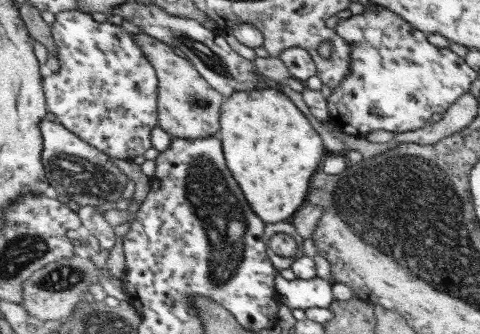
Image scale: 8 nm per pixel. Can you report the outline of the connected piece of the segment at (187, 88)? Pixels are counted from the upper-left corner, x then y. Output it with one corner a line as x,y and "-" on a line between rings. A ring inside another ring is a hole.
146,32
134,34
138,45
145,50
150,63
157,69
160,81
158,120
164,131
170,132
174,138
202,139
219,134
221,129
221,109
226,98
214,86
206,81
197,66
189,58
180,57
172,51
170,45
152,37

